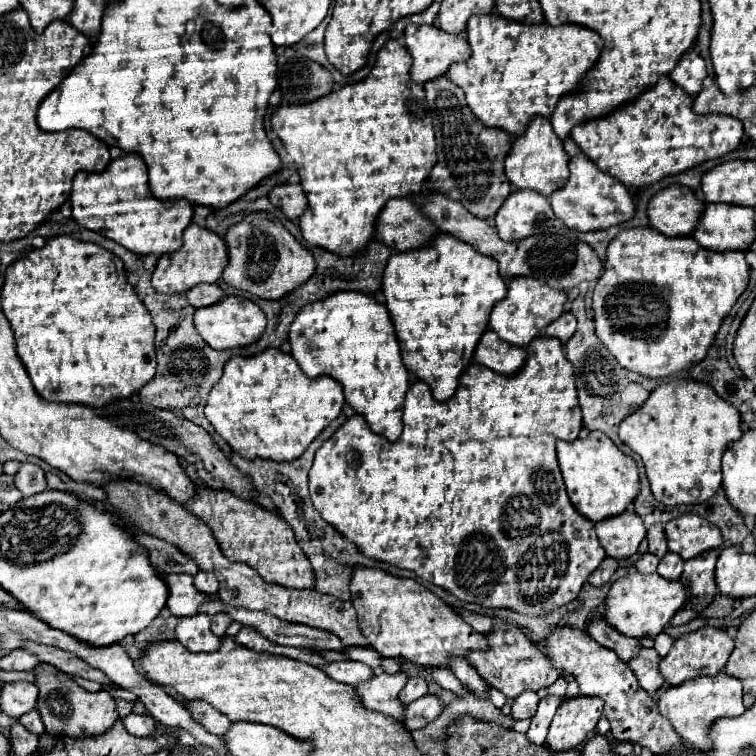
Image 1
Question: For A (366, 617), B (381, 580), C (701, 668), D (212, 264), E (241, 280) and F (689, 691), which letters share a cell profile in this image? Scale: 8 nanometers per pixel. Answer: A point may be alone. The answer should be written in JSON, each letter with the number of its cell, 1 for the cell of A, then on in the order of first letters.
{"A":1,"B":1,"C":2,"D":3,"E":4,"F":5}

